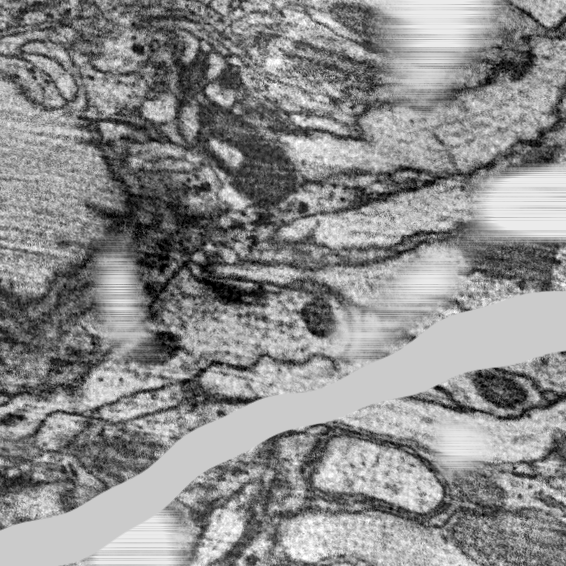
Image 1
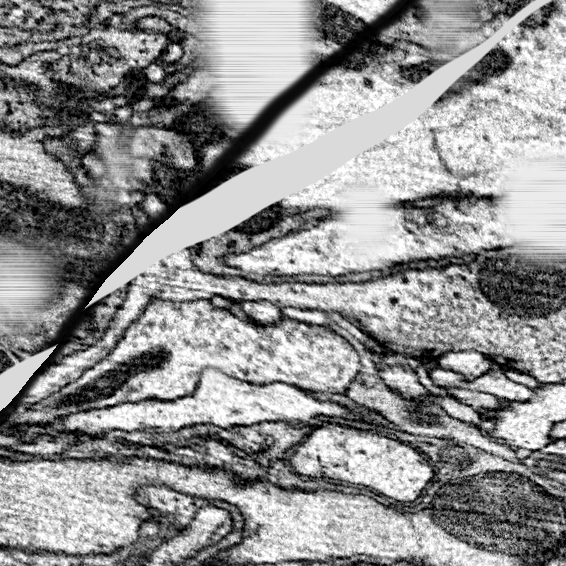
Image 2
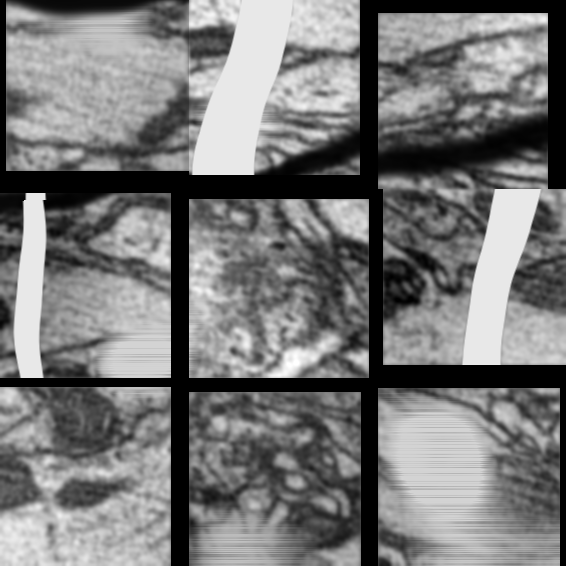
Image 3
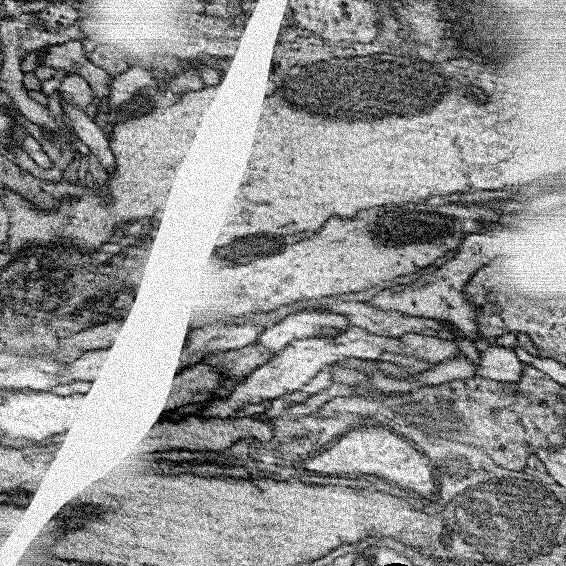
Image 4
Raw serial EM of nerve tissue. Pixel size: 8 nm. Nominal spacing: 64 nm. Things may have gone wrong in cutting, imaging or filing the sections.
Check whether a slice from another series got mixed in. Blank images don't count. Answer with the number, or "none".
none

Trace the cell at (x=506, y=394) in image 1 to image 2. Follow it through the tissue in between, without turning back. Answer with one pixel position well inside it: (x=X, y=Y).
(x=472, y=366)

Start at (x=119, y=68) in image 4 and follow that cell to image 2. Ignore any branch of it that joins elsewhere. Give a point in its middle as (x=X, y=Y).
(x=155, y=73)

